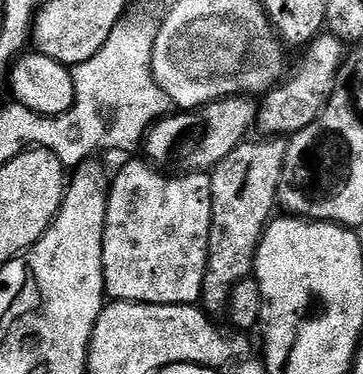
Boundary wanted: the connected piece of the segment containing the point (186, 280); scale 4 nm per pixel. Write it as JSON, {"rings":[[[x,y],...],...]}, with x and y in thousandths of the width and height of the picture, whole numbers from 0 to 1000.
{"rings":[[[353,425],[342,444],[322,457],[320,473],[306,476],[298,497],[298,551],[292,553],[292,596],[287,599],[287,668],[281,671],[281,714],[287,717],[287,781],[306,802],[314,805],[377,805],[380,810],[402,810],[405,816],[540,816],[554,802],[562,781],[562,738],[567,735],[567,693],[573,690],[573,642],[579,639],[579,575],[584,572],[584,524],[579,521],[579,500],[584,497],[584,476],[570,460],[512,463],[504,468],[466,468],[460,460],[444,457],[421,447],[405,428],[364,430],[375,425]]]}

